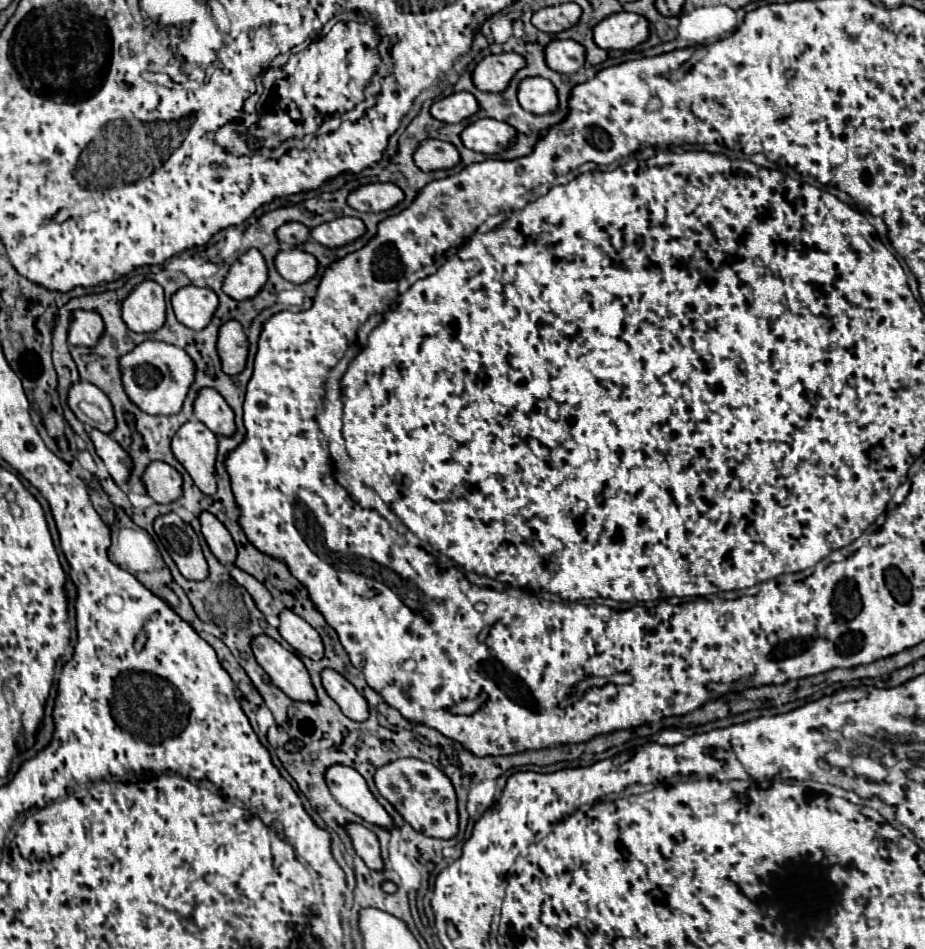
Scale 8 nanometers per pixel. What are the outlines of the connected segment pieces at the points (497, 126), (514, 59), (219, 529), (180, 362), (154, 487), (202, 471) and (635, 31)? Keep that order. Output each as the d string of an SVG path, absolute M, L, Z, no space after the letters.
M482 118L482 120L476 120L474 124L470 124L462 132L462 142L466 148L470 148L474 152L492 156L492 154L500 154L506 148L510 148L516 142L516 134L518 132L506 122Z
M494 54L486 56L474 70L472 78L480 90L504 92L510 86L514 74L526 66L526 58L520 54Z
M204 512L200 516L200 522L202 522L202 534L204 534L212 554L222 564L234 564L238 550L236 550L236 544L232 540L230 532L224 528L224 524L216 516L212 516L210 512Z
M146 340L138 344L130 354L122 356L122 382L130 400L148 414L172 416L182 410L184 398L194 382L194 360L182 350L166 342Z
M152 462L144 472L144 482L158 504L176 502L182 496L182 474L166 462Z
M190 420L174 436L172 452L204 494L216 494L218 436L214 432L210 432L202 422Z
M634 12L612 14L594 28L594 42L600 48L610 50L632 50L646 42L648 36L650 30L646 16Z

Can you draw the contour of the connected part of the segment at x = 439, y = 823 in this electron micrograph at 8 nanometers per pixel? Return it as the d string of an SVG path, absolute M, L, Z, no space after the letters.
M400 758L376 770L374 782L378 792L404 816L404 820L424 836L454 838L458 834L458 798L456 790L434 764L418 758Z

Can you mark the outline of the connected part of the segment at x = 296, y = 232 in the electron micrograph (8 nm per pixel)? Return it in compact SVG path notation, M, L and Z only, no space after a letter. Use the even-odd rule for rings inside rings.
M288 222L276 230L276 236L280 242L286 242L290 246L302 246L310 240L310 230L300 222Z

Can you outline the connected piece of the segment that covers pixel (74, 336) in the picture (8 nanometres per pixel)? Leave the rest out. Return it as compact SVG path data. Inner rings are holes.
M76 310L72 326L68 330L68 342L74 346L94 346L102 336L104 322L98 312Z

